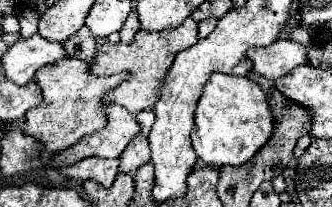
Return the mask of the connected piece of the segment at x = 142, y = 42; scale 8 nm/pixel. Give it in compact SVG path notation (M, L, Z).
M189 16L187 20L183 20L181 26L173 28L173 30L163 30L163 32L147 32L147 30L139 30L133 38L131 44L111 44L107 38L97 38L97 56L93 56L93 74L101 76L101 74L117 74L117 72L129 72L131 80L121 82L117 88L113 88L113 92L109 92L109 96L105 96L105 100L109 100L109 104L121 104L123 108L127 108L129 112L137 114L141 110L153 108L157 96L155 92L161 88L161 80L165 78L169 66L173 64L173 58L197 44L197 22Z

